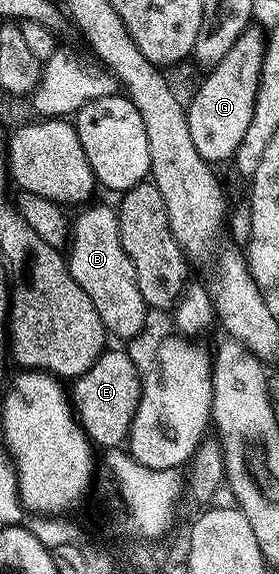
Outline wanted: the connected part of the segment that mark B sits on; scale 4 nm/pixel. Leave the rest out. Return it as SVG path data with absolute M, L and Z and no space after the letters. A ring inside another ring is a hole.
M84 205L76 213L80 214L76 218L74 216L70 223L69 245L65 250L67 267L73 280L77 280L77 284L81 284L85 296L89 296L89 300L93 300L93 308L97 308L97 316L101 316L101 324L107 329L108 335L115 337L116 334L119 338L135 338L147 326L149 308L145 304L145 296L141 296L141 288L137 288L137 272L133 269L133 260L129 260L125 248L121 244L119 215L116 207L114 205L95 205Z

